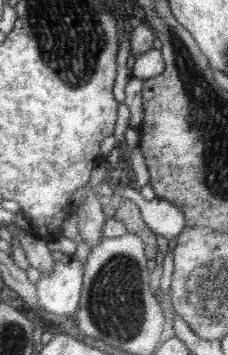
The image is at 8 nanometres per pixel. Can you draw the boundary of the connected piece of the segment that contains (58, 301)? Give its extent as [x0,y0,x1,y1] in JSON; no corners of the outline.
[36,254,84,315]

